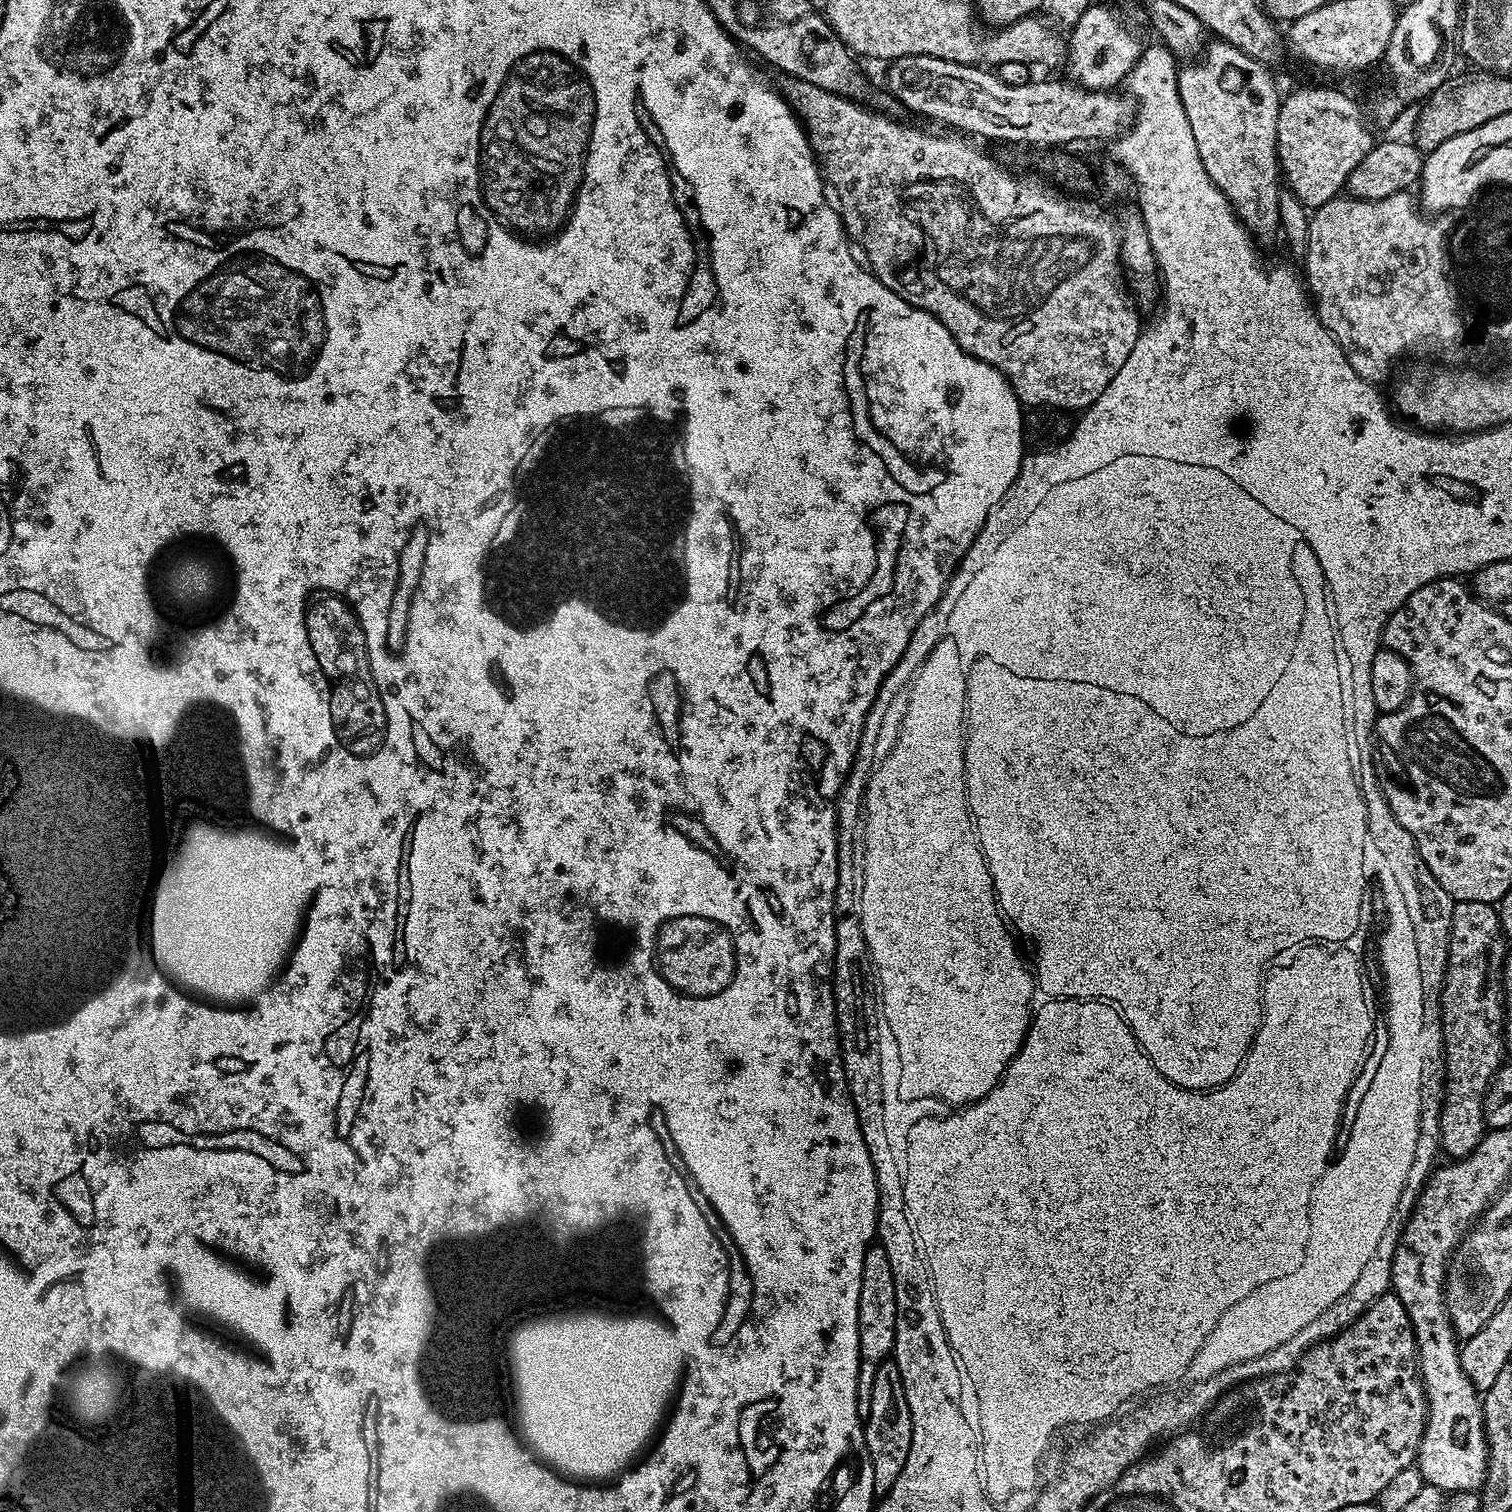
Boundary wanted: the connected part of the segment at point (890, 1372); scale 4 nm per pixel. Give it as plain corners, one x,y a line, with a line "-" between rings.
895,1359
882,1361
874,1374
874,1386
870,1386
870,1410
864,1420
864,1441
870,1454
870,1466
874,1466
874,1490
877,1497
884,1496
898,1482
902,1466
910,1454
910,1406
906,1402
906,1390
902,1386
902,1374

